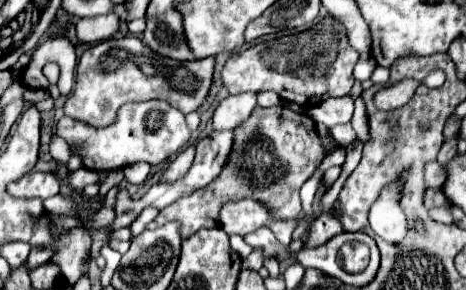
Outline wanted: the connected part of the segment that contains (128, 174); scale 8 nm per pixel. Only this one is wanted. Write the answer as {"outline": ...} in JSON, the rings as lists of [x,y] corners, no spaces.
{"outline":[[[136,163],[124,168],[125,179],[132,184],[141,184],[149,173],[150,165],[148,163]]]}

